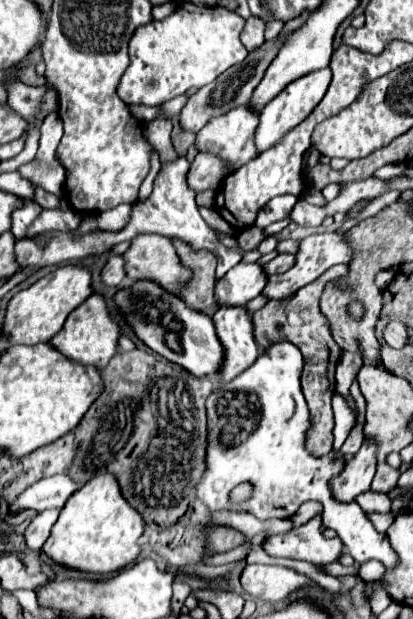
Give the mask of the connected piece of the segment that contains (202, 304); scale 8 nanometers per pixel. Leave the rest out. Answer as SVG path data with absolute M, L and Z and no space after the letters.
M172 240L182 264L186 264L192 270L190 284L186 284L186 292L182 292L186 304L190 308L196 308L206 314L216 312L214 302L214 284L216 284L216 256L210 256L210 252L194 252L194 248L186 248L186 244L178 244L178 240Z

